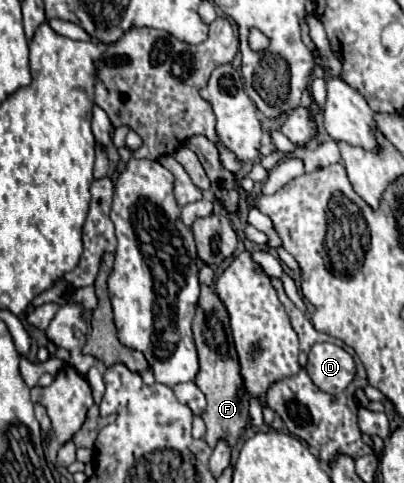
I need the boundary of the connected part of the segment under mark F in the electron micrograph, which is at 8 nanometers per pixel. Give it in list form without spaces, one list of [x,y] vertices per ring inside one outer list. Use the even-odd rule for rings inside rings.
[[[203,264],[199,270],[199,282],[201,282],[201,296],[197,302],[197,312],[193,318],[193,336],[199,352],[199,374],[195,378],[195,384],[201,388],[201,392],[207,398],[207,408],[203,412],[203,420],[207,426],[205,442],[215,448],[215,442],[219,438],[227,438],[227,442],[233,446],[243,428],[249,420],[249,398],[243,390],[243,380],[239,374],[239,360],[235,354],[233,340],[229,336],[229,314],[221,302],[221,298],[215,292],[215,272],[211,266]]]

